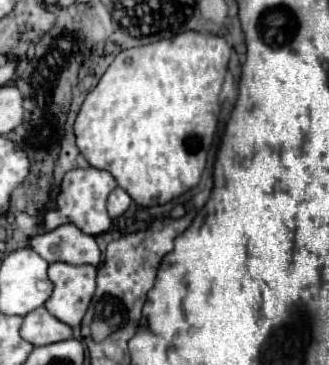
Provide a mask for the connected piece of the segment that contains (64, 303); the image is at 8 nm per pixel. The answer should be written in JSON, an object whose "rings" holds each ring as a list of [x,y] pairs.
{"rings":[[[54,262],[48,268],[48,278],[54,282],[54,292],[44,304],[46,310],[72,328],[80,326],[96,290],[96,268]]]}

